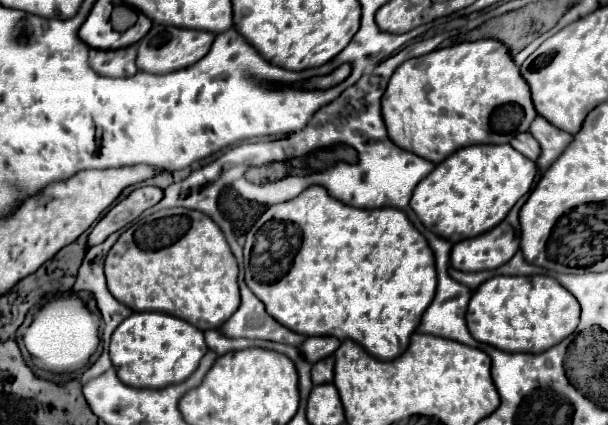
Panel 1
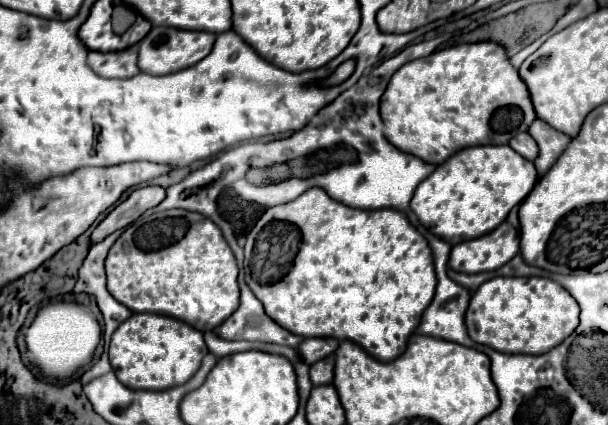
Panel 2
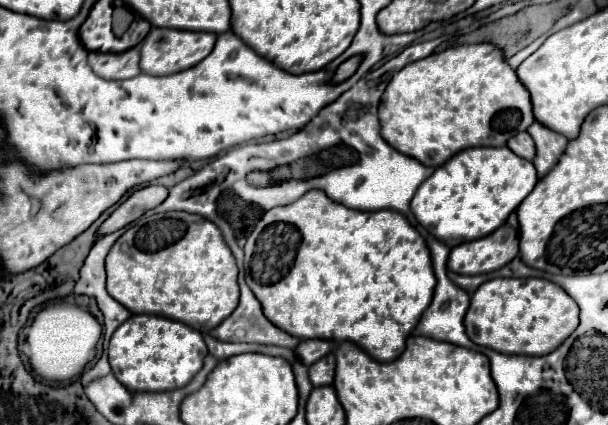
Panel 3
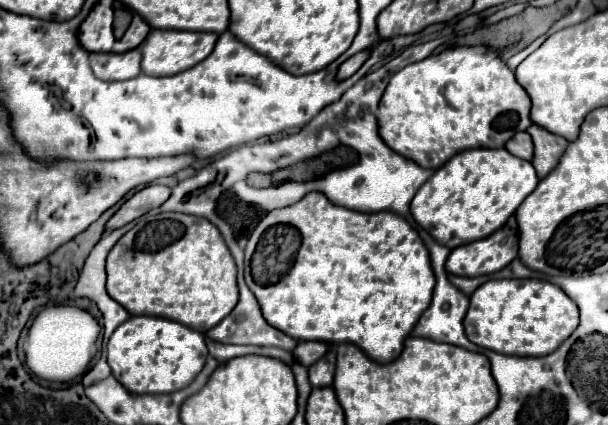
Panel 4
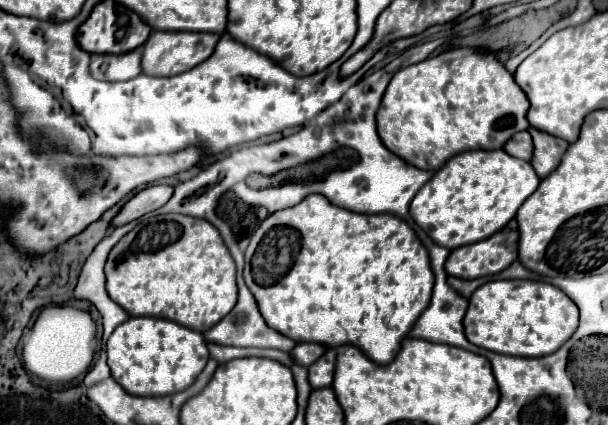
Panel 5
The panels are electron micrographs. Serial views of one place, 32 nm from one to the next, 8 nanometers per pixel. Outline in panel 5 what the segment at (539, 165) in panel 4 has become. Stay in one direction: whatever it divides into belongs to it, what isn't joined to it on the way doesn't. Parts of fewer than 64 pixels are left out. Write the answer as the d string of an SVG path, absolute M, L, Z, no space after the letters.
M534 128L528 130L534 138L534 158L532 158L532 168L538 174L538 178L546 178L558 164L560 158L564 156L568 142L556 136L550 136L546 132L536 132Z

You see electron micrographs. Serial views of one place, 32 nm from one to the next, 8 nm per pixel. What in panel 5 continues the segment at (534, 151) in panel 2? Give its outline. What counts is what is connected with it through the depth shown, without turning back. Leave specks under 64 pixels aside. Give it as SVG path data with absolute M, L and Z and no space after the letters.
M516 132L516 136L512 136L504 144L504 150L508 154L512 154L514 158L530 160L532 158L532 136L530 136L530 132Z

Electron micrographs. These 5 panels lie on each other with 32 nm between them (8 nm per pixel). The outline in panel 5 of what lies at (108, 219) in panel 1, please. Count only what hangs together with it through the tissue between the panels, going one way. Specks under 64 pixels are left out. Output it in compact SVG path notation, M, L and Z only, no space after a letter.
M150 186L142 192L138 192L130 202L126 202L126 206L120 210L120 214L112 220L114 226L122 226L122 224L128 224L152 210L158 210L162 208L174 194L174 188L172 186Z

